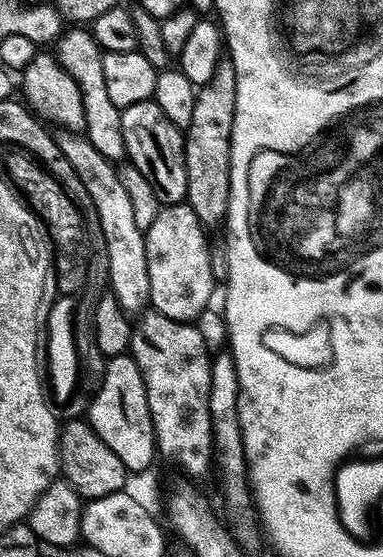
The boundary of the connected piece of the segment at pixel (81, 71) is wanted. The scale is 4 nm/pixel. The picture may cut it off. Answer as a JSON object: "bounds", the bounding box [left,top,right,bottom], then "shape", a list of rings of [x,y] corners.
{"bounds":[56,29,126,160],"shape":[[[67,29],[57,39],[56,57],[58,63],[64,68],[64,72],[68,72],[72,80],[76,80],[82,93],[84,120],[86,121],[84,137],[90,141],[92,148],[96,148],[96,152],[100,152],[104,157],[111,160],[118,160],[118,157],[121,159],[126,153],[122,131],[122,111],[116,108],[116,104],[112,104],[108,96],[108,88],[104,85],[104,64],[102,63],[104,51],[89,29],[70,29]]]}

